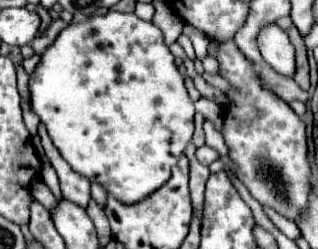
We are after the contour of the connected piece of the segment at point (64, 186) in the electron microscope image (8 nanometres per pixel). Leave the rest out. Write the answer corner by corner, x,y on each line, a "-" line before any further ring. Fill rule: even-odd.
39,124
39,136
41,136
41,146
45,150
45,156
49,158
51,166
57,170
63,198
67,198
67,200
79,204
81,208
85,208
89,198
91,198
89,196
89,180
85,180
85,176
77,176
77,172
73,172
69,168
67,160
63,156
59,156
59,150
51,142
51,138
45,130
45,124

